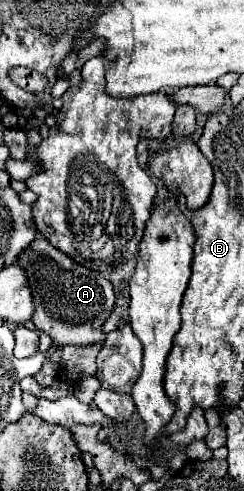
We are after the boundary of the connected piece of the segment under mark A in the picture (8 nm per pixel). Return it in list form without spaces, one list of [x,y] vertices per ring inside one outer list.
[[[38,233],[30,247],[18,257],[18,265],[26,269],[30,281],[36,305],[32,323],[36,329],[46,331],[58,345],[94,345],[104,341],[102,325],[112,313],[116,295],[112,283],[102,273],[74,263],[66,253],[54,249],[42,233]]]

